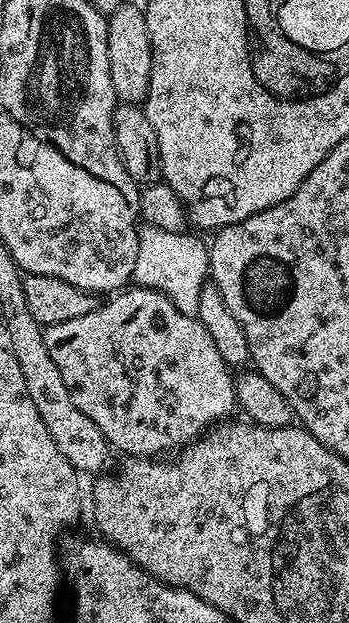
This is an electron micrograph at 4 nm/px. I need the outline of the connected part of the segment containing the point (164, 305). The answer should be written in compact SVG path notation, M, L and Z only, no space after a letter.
M134 285L114 293L87 316L51 324L44 327L44 332L47 352L59 367L74 406L95 422L114 451L122 450L125 456L156 459L180 452L214 423L226 421L237 406L231 367L219 356L207 328L194 315L179 312L158 290Z

